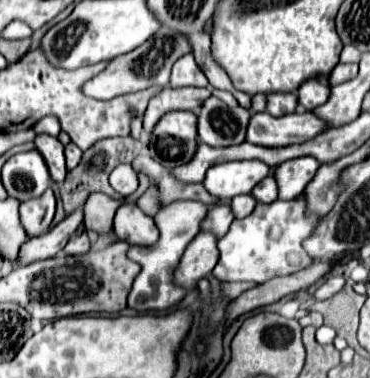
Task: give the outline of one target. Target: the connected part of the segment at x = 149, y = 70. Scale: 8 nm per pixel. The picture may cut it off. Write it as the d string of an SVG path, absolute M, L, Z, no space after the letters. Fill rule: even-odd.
M162 27L152 39L148 39L148 43L140 45L136 51L130 51L130 53L124 53L124 55L112 59L112 63L100 75L96 75L94 79L90 79L84 85L84 95L92 97L92 99L114 99L118 95L148 89L152 85L168 87L172 65L188 53L192 53L192 45L190 45L188 37L170 27Z

